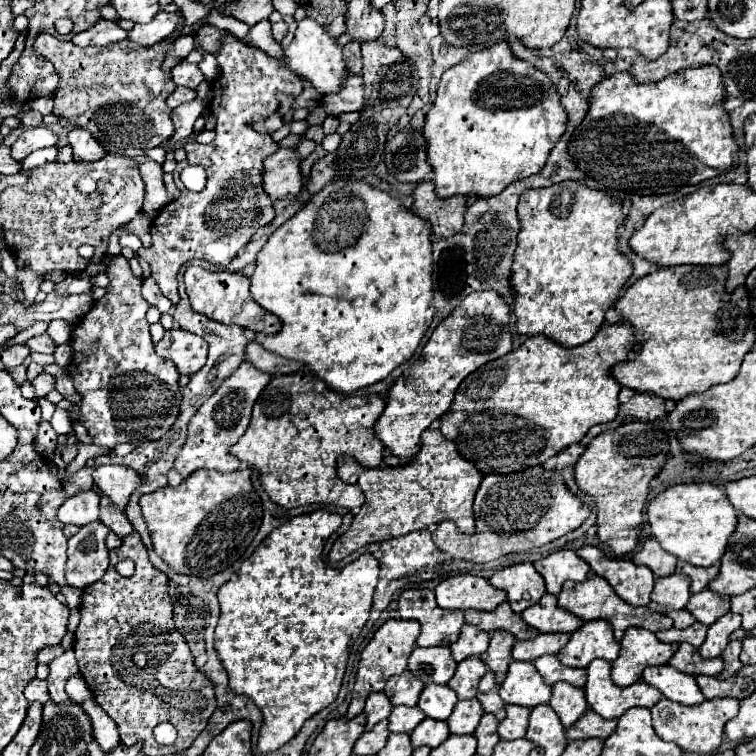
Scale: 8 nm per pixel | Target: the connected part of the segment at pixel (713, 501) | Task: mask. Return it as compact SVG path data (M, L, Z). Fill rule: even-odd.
M690 482L676 484L658 494L648 504L648 522L652 536L656 536L664 550L694 566L714 566L720 564L720 558L726 552L728 538L736 530L738 512L730 504L722 486Z

